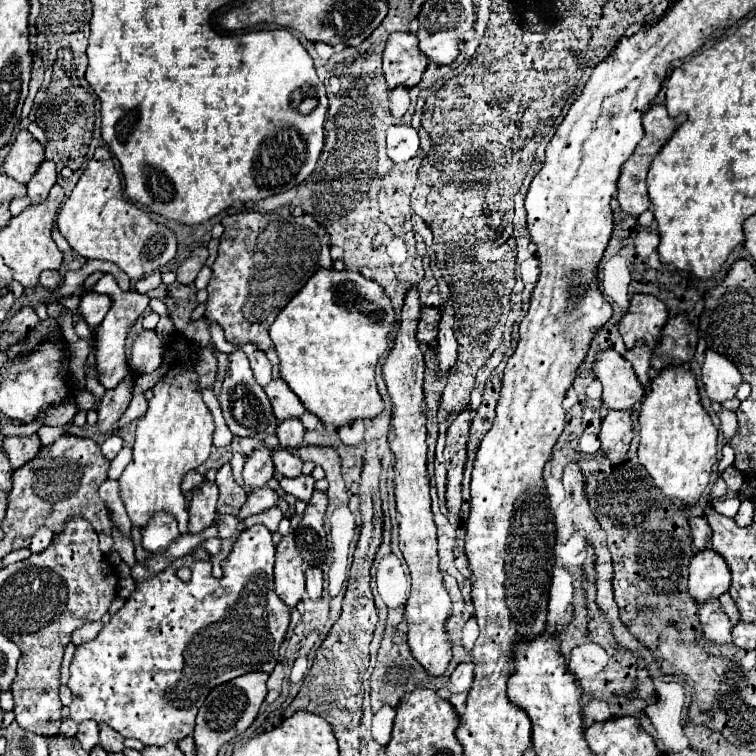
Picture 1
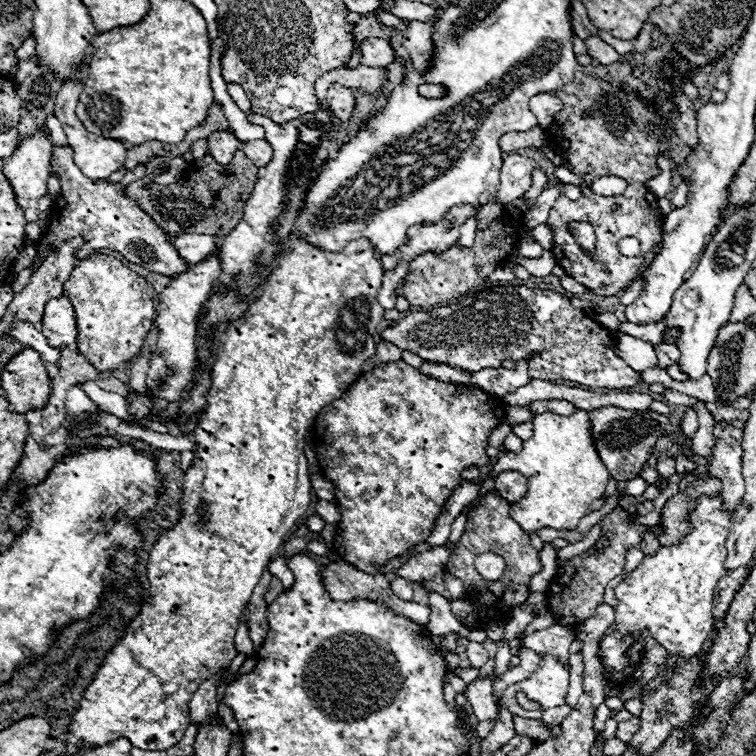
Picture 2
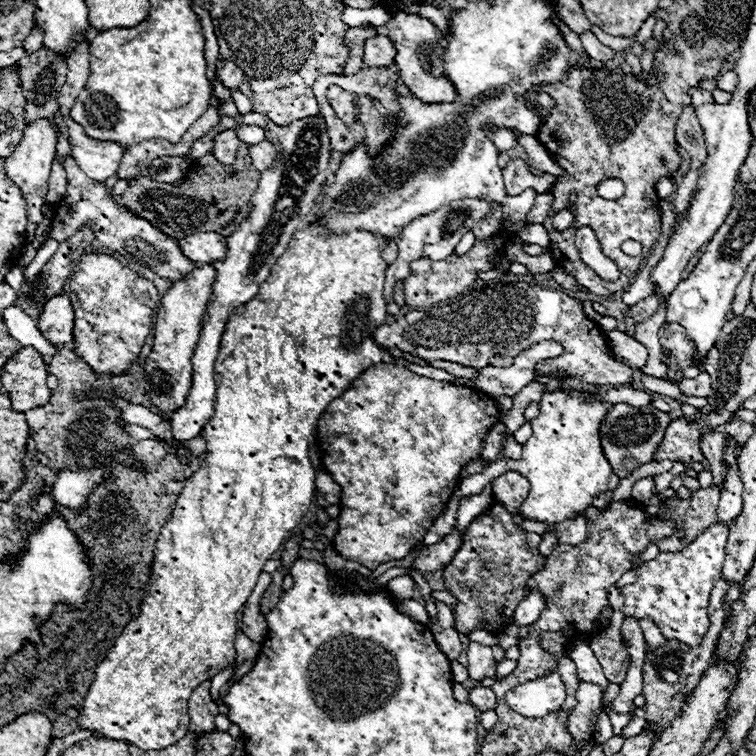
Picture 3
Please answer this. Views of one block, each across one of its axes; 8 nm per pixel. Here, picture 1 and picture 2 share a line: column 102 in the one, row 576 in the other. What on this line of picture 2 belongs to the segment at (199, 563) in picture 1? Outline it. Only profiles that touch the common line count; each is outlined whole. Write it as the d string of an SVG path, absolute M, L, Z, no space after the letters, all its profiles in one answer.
M722 492L716 496L700 496L694 502L694 510L690 512L690 522L692 522L692 532L682 536L678 544L672 546L660 546L654 554L646 554L642 562L628 574L626 580L622 580L616 588L614 594L618 598L618 604L614 606L616 618L616 632L610 634L606 632L600 640L600 650L598 658L604 664L604 668L610 672L612 686L624 686L634 672L634 666L644 658L644 630L648 630L654 640L668 650L668 654L676 656L694 656L700 652L704 640L712 632L714 626L714 616L712 616L712 600L714 600L714 590L718 580L726 574L726 540L730 534L730 512L722 508Z

